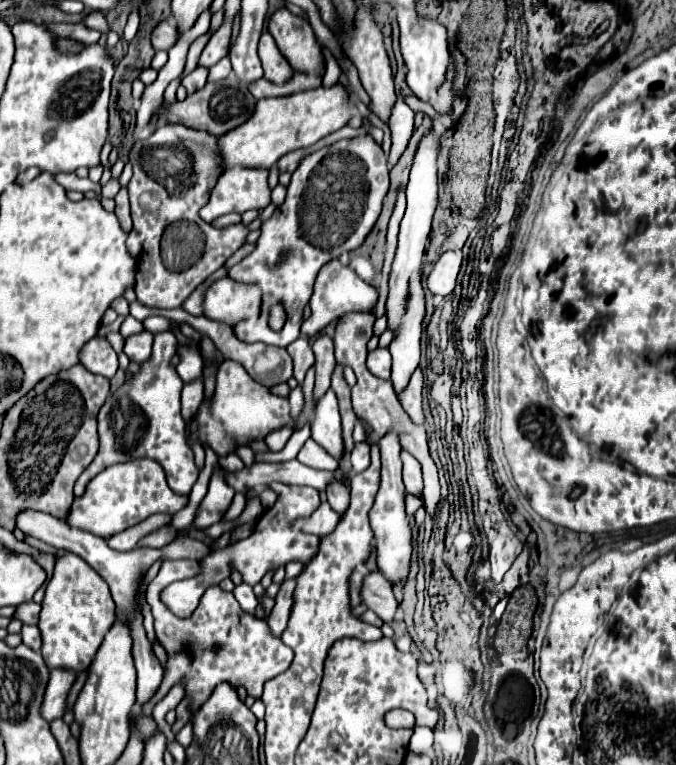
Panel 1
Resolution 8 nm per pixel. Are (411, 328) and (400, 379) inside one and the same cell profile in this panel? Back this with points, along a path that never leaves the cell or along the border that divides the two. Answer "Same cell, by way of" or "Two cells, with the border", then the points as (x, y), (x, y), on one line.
Same cell, by way of (405, 354)

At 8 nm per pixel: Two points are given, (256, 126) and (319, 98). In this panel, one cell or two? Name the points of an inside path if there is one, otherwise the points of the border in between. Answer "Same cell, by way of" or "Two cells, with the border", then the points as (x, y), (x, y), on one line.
Same cell, by way of (302, 107)

